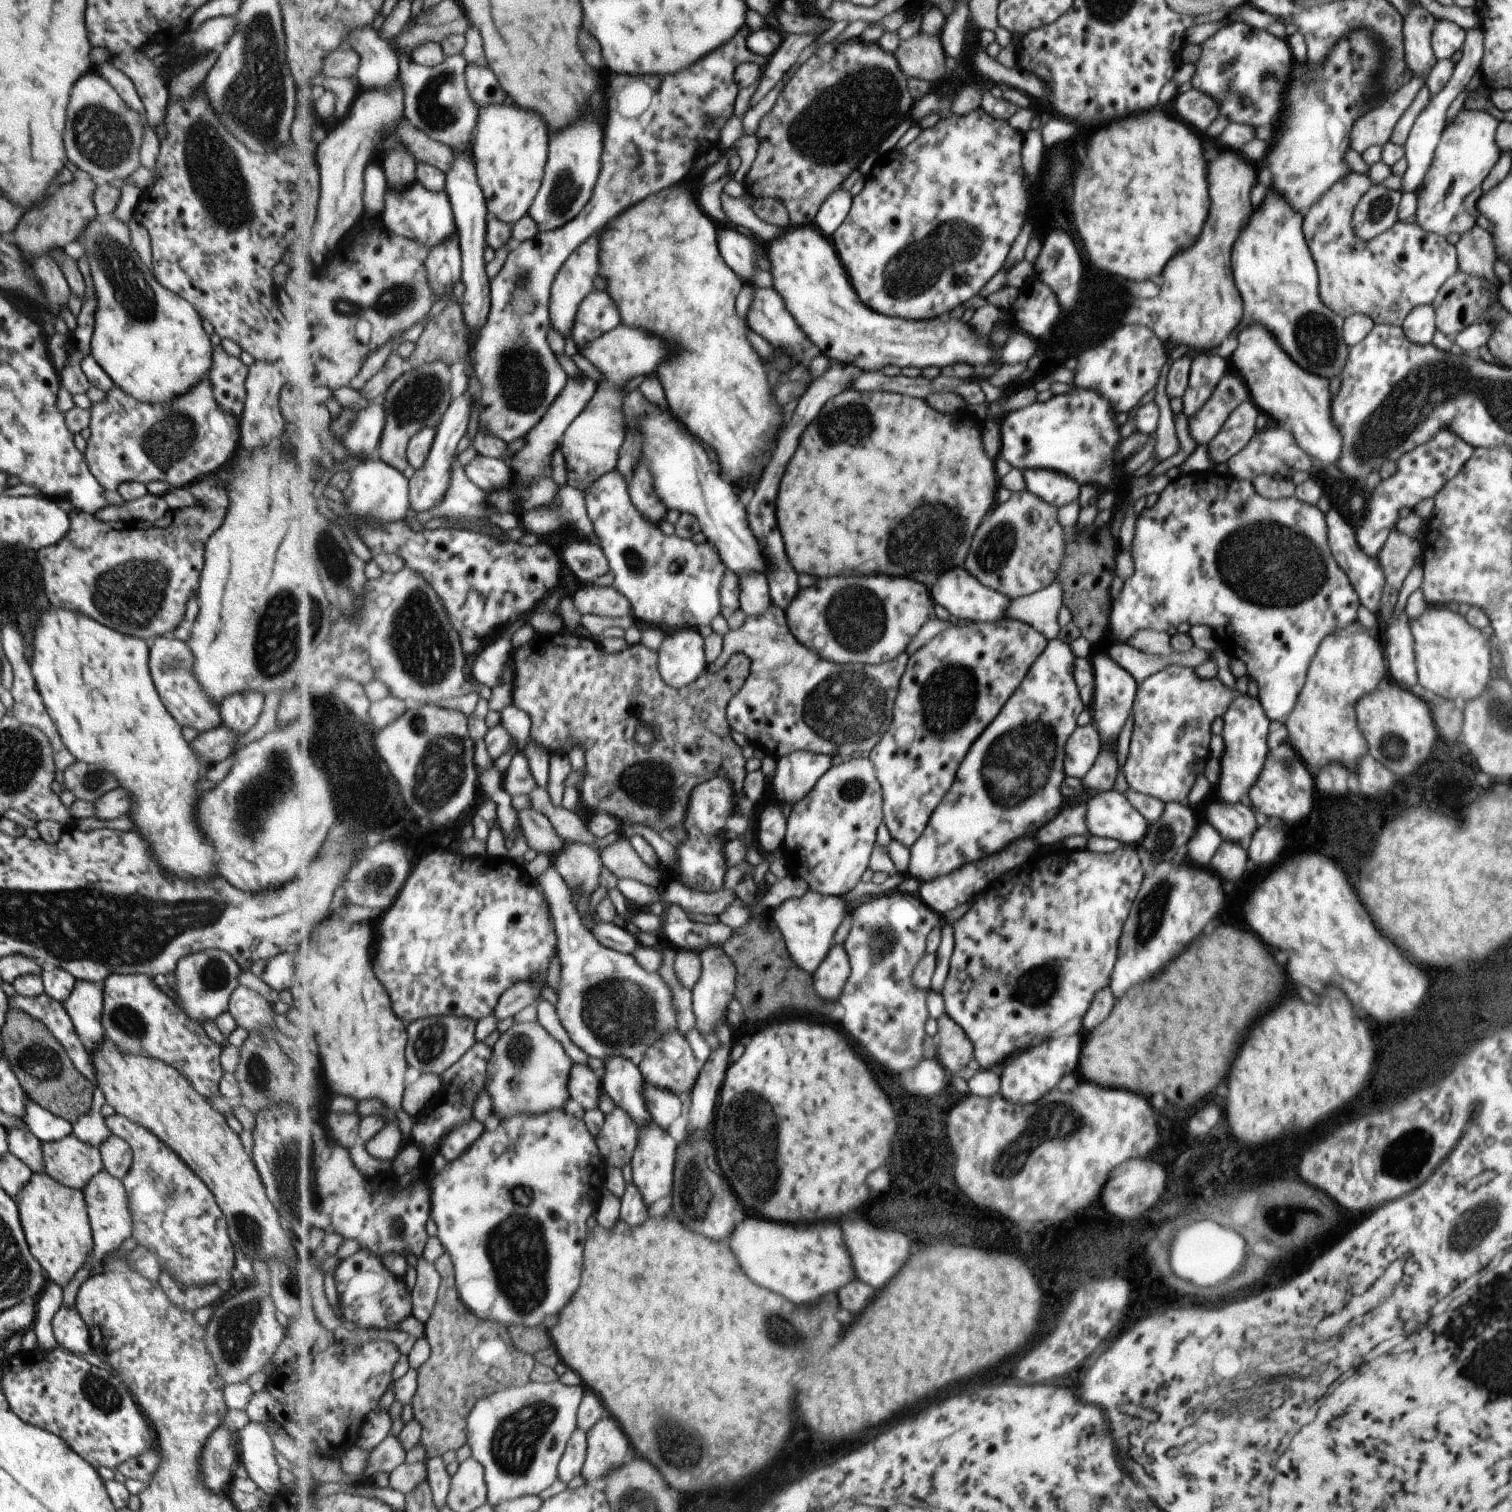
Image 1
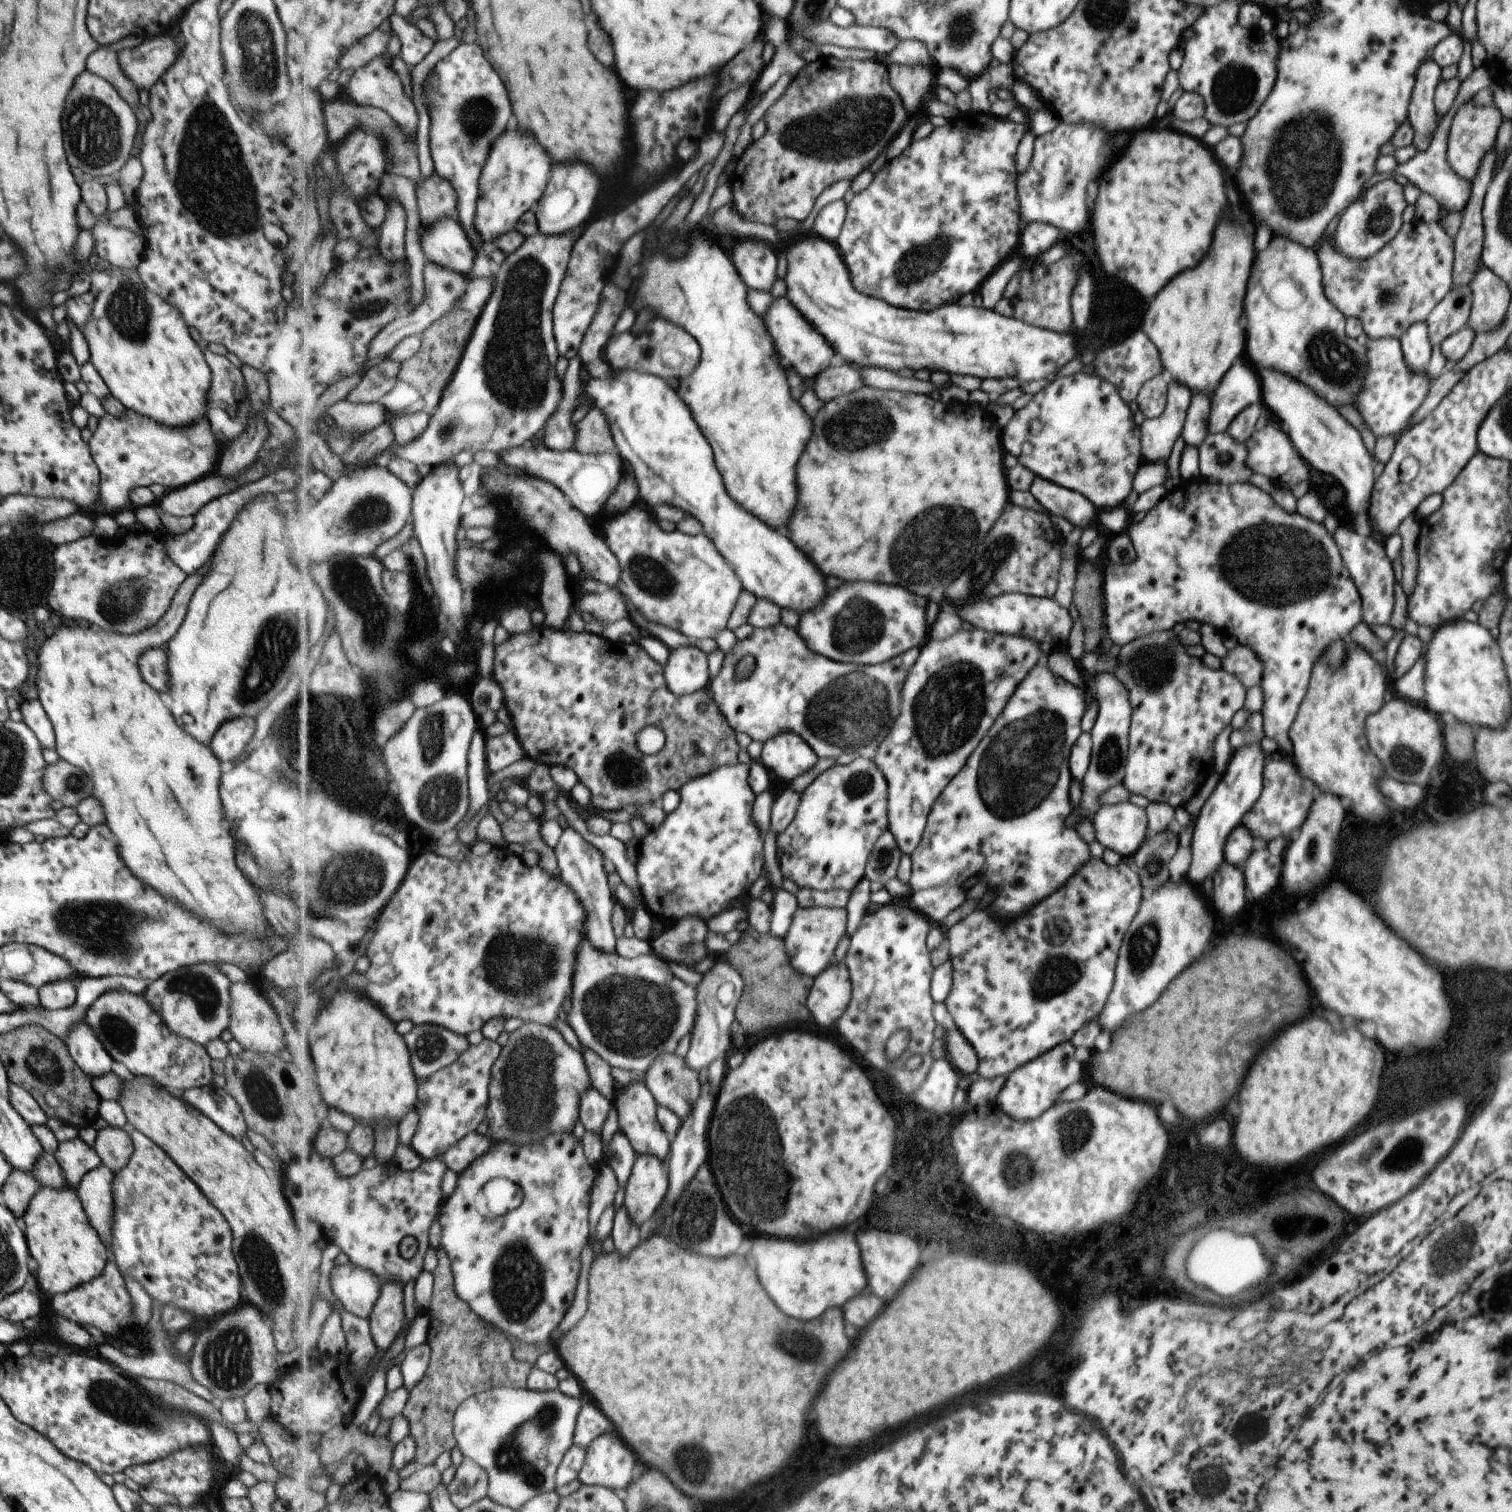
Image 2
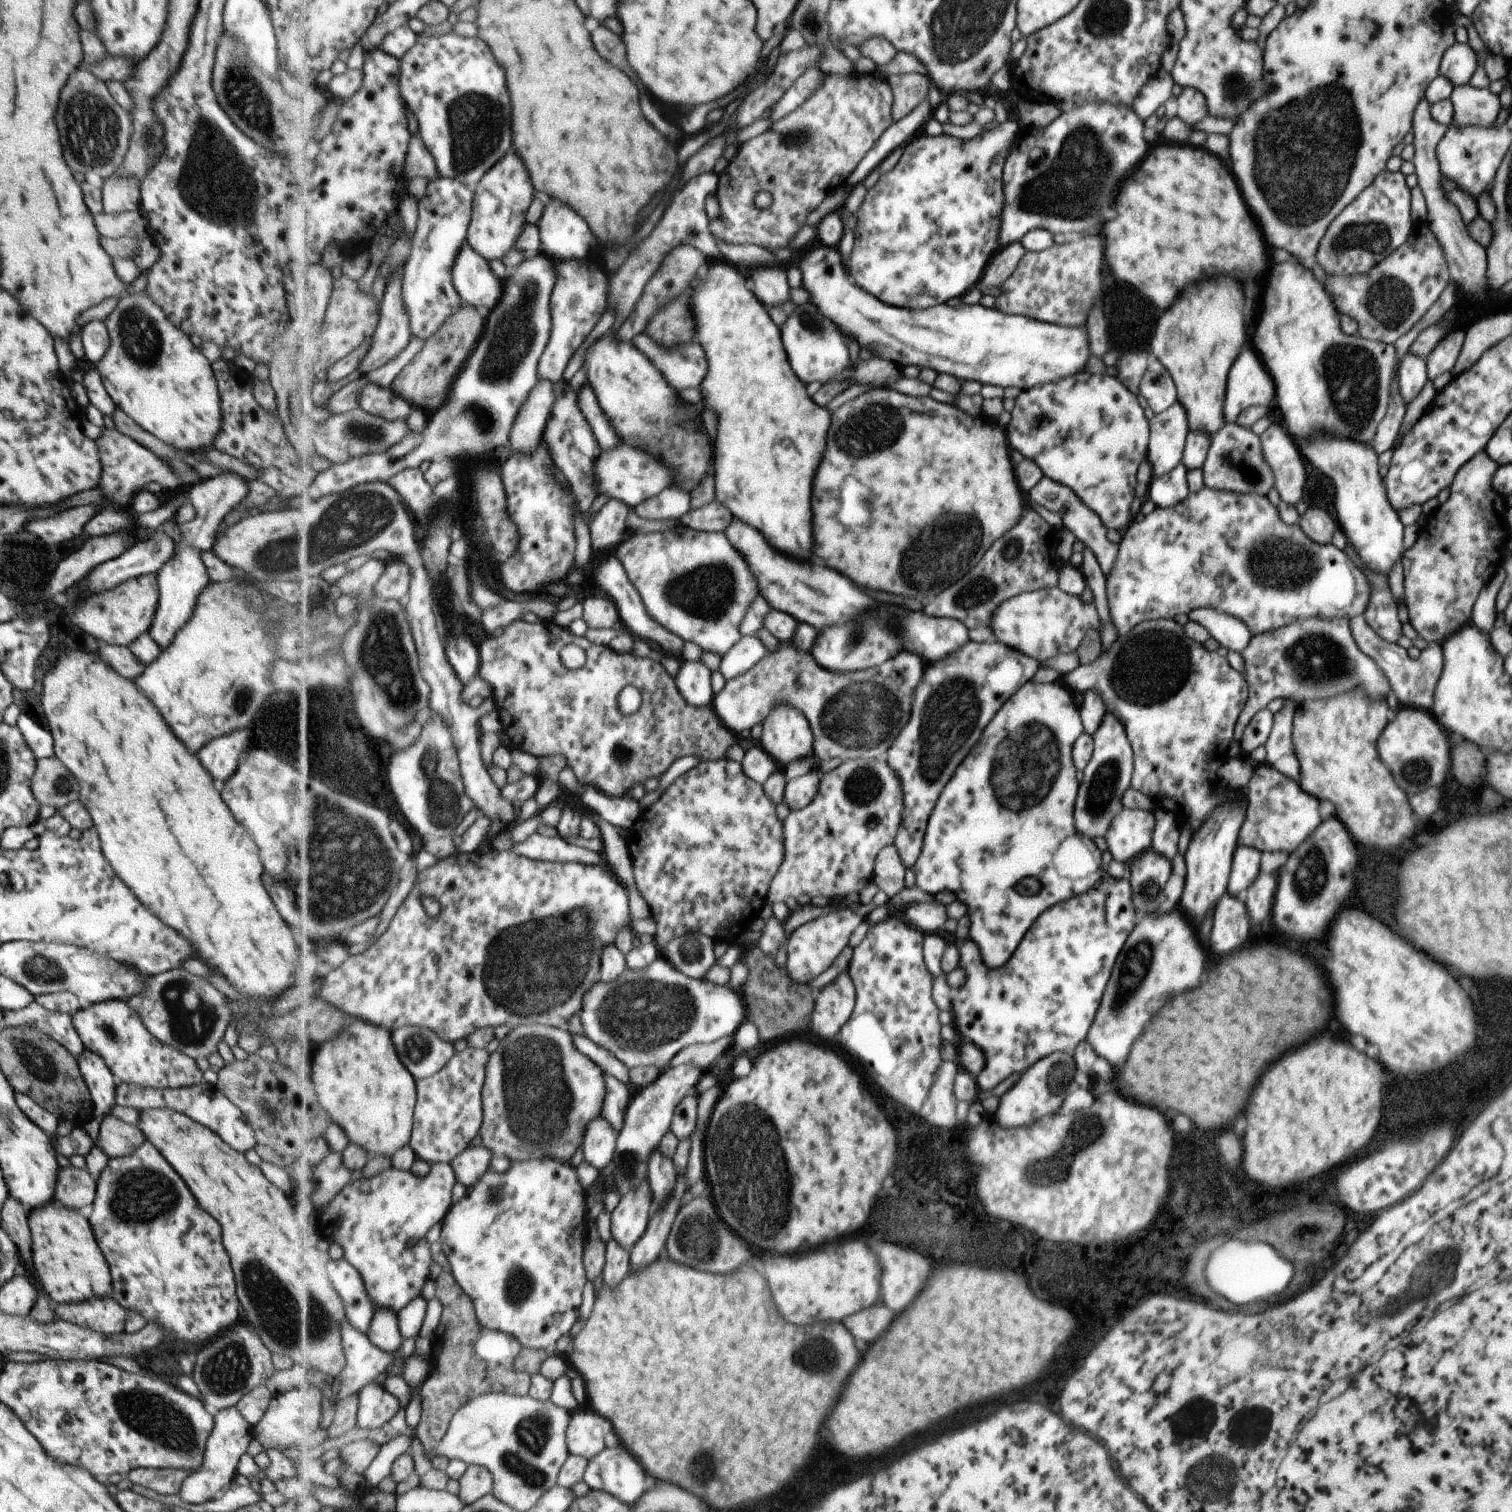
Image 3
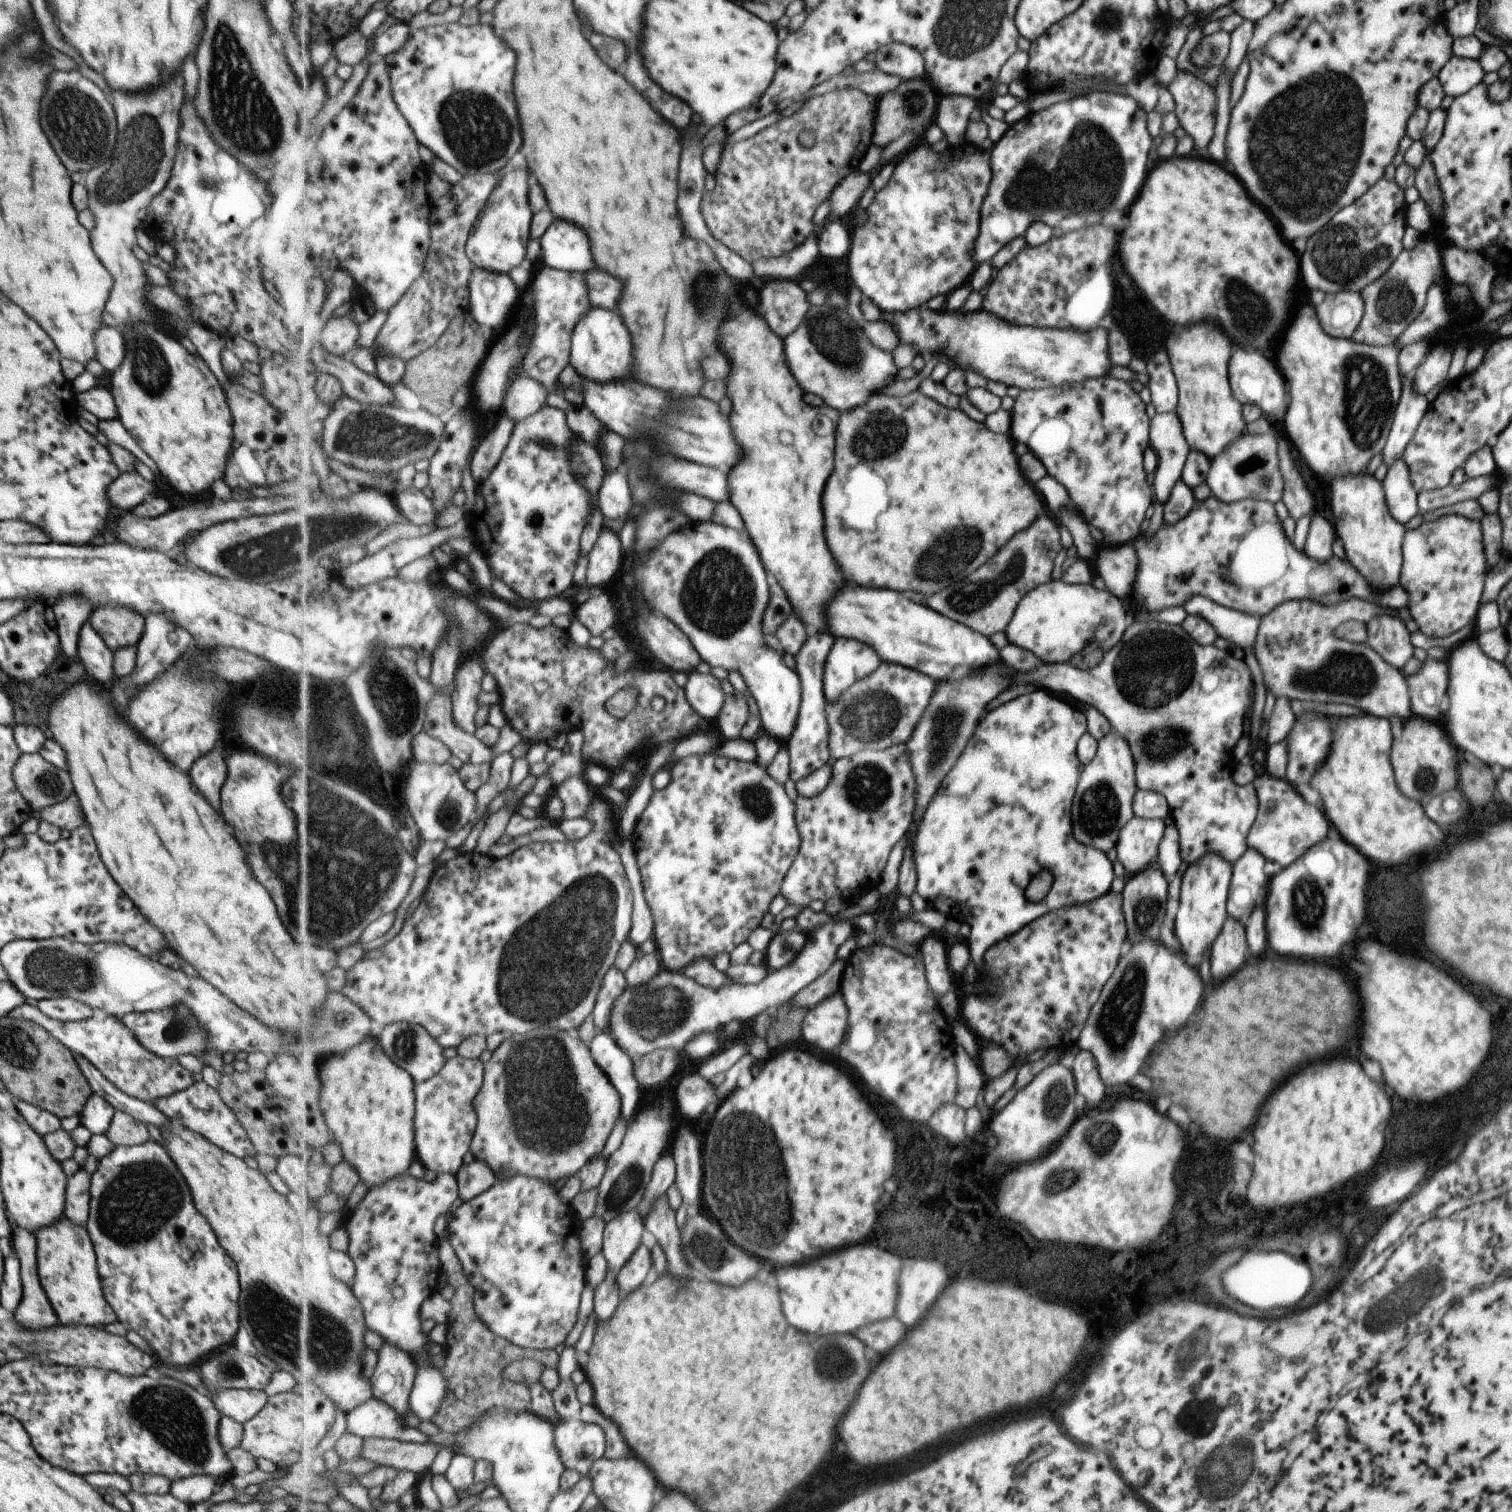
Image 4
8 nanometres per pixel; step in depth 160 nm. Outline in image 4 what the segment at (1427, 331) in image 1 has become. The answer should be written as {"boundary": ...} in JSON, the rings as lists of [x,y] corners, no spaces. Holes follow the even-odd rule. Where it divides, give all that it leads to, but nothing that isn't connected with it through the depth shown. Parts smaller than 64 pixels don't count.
{"boundary":[[[1409,376],[1403,377],[1403,380],[1405,382],[1401,388],[1401,396],[1395,406],[1395,414],[1393,414],[1391,426],[1381,450],[1381,463],[1386,464],[1387,468],[1402,455],[1430,401],[1429,396],[1421,396],[1411,390]]]}

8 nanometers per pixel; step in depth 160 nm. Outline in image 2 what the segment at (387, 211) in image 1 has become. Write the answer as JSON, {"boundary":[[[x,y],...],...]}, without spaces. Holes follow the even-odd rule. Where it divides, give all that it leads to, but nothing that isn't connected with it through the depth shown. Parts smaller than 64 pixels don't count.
{"boundary":[[[451,217],[434,218],[427,228],[420,220],[419,232],[420,248],[426,260],[469,277],[478,252],[457,220]]]}

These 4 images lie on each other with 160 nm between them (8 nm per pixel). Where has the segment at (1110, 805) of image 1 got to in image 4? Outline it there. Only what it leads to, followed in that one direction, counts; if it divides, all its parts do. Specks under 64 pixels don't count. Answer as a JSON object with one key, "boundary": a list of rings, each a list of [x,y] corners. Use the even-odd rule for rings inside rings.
{"boundary":[[[1132,816],[1131,820],[1121,828],[1115,849],[1125,874],[1133,875],[1157,862],[1158,847],[1165,824],[1162,819]]]}

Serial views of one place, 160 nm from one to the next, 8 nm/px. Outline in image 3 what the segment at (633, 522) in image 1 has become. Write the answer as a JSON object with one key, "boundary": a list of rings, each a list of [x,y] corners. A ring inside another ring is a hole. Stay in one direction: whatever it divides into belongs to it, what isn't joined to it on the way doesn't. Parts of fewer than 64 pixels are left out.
{"boundary":[[[677,526],[675,530],[661,534],[627,533],[627,538],[621,541],[615,554],[626,568],[631,582],[642,594],[649,614],[673,634],[684,641],[698,644],[703,650],[719,653],[720,656],[725,655],[743,638],[742,622],[751,608],[751,602],[759,596],[759,588],[745,558],[731,546],[731,542],[727,542],[723,532],[707,534],[695,532],[691,528],[683,532],[683,526]]]}

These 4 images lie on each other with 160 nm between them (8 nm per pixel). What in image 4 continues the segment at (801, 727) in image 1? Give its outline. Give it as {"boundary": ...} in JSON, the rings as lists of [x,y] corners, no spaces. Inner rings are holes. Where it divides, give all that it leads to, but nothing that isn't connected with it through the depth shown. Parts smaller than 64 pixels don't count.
{"boundary":[[[883,664],[871,676],[857,680],[851,690],[842,692],[834,703],[829,703],[827,716],[830,724],[830,753],[833,758],[843,758],[843,736],[851,734],[851,718],[853,718],[853,736],[860,740],[862,747],[877,747],[885,750],[895,745],[906,743],[914,734],[915,727],[926,714],[929,700],[935,692],[935,680],[919,670],[901,666],[901,664]],[[739,691],[727,695],[716,724],[722,738],[724,740],[738,739],[747,722],[749,722],[749,700],[747,700],[747,696]],[[883,696],[889,700],[883,702]],[[851,702],[851,704],[849,704]],[[895,704],[899,704],[899,708]]]}

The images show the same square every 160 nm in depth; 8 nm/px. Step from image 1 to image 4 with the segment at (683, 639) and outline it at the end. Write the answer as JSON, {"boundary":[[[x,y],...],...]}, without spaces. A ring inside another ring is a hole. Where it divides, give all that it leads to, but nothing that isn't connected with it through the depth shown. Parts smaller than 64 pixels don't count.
{"boundary":[[[691,671],[684,686],[691,706],[707,721],[717,724],[720,710],[726,701],[721,682],[713,674]]]}

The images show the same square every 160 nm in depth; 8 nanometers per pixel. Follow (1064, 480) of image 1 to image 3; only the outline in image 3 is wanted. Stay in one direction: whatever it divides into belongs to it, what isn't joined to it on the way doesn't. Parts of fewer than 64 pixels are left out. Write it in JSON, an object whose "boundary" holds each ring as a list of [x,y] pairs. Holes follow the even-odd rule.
{"boundary":[[[1041,477],[1039,482],[1031,488],[1028,492],[1030,500],[1036,502],[1050,511],[1055,511],[1059,514],[1062,522],[1062,527],[1067,528],[1071,534],[1080,540],[1085,547],[1087,547],[1095,556],[1097,564],[1104,572],[1105,576],[1113,568],[1118,554],[1118,546],[1105,538],[1105,528],[1099,528],[1099,518],[1078,496],[1072,489],[1067,488],[1065,485],[1057,484],[1049,477]]]}

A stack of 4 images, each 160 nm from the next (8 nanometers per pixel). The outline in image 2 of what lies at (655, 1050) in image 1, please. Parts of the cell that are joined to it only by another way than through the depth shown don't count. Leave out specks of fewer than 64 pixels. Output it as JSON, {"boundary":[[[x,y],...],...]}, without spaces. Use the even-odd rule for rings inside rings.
{"boundary":[[[676,1052],[658,1056],[643,1078],[656,1101],[677,1113],[682,1122],[701,1094],[698,1072]]]}

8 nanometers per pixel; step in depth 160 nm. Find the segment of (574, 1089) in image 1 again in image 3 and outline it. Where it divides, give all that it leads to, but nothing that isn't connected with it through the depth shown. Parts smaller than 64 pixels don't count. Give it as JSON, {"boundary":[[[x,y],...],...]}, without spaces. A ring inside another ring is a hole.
{"boundary":[[[599,1115],[586,1128],[586,1138],[582,1148],[583,1160],[602,1171],[614,1160],[617,1137],[614,1124],[611,1124],[605,1115]]]}

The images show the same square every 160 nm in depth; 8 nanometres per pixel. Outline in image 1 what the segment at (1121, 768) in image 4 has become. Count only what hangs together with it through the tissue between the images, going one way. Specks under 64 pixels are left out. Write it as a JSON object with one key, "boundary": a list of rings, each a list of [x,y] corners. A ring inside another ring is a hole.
{"boundary":[[[1097,647],[1092,659],[1092,673],[1094,678],[1094,691],[1091,702],[1092,724],[1100,734],[1101,745],[1105,741],[1117,742],[1117,734],[1123,726],[1123,722],[1131,710],[1133,710],[1134,698],[1137,689],[1133,678],[1125,669],[1108,655],[1106,647]]]}

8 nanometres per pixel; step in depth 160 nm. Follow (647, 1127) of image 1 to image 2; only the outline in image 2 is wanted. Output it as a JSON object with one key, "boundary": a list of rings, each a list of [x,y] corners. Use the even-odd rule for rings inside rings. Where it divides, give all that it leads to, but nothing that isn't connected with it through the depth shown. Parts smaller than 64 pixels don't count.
{"boundary":[[[637,1155],[626,1186],[625,1206],[638,1225],[645,1224],[666,1200],[670,1178],[667,1161],[655,1155]]]}

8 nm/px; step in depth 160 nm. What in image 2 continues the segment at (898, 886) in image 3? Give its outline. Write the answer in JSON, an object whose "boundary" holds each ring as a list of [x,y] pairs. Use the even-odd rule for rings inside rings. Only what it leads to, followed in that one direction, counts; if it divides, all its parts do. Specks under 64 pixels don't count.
{"boundary":[[[887,829],[871,851],[866,866],[866,878],[873,882],[882,882],[887,886],[889,880],[897,878],[903,855],[894,834]]]}

